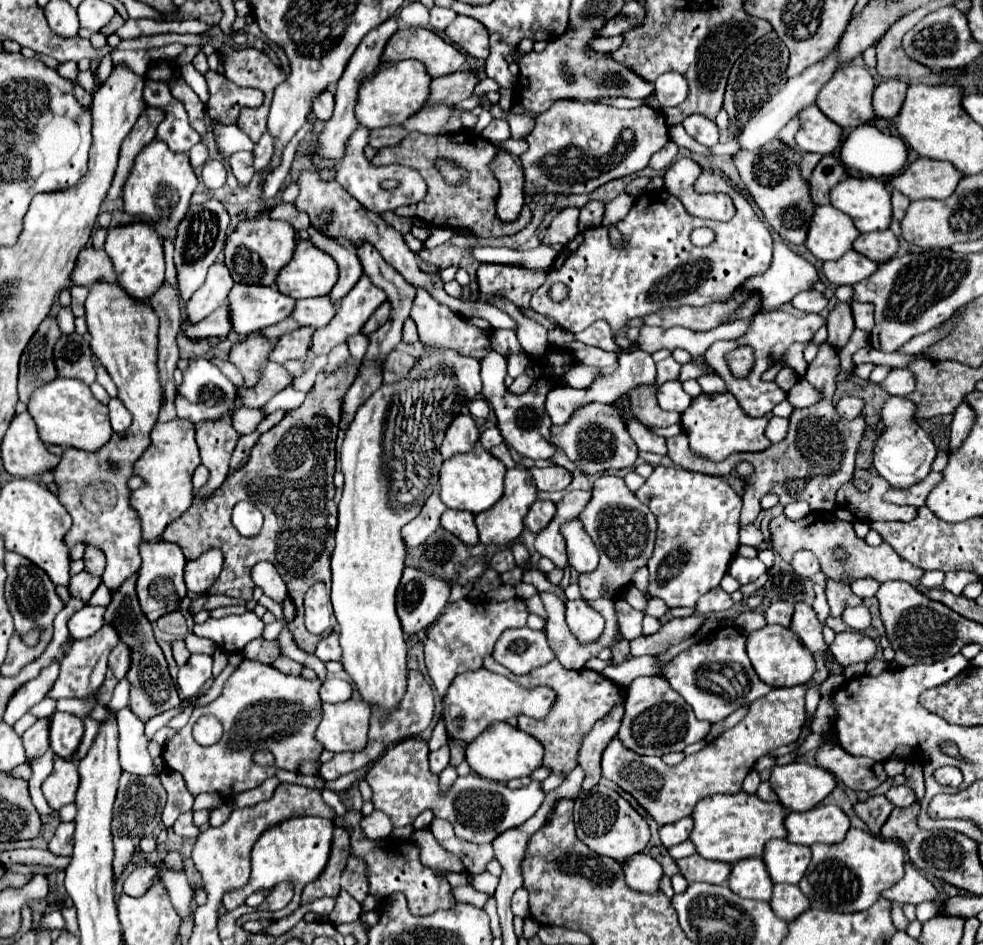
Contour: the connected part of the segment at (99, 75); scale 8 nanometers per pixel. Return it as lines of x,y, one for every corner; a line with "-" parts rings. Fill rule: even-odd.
112,54
106,55
100,62
98,69
95,72
97,83
101,86
105,79
110,75
112,71

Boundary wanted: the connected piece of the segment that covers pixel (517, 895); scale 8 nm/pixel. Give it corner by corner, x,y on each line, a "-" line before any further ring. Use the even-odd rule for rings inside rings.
517,889
513,893
513,899
511,899
511,909
513,909
513,915
519,915
519,917
529,917
529,895
525,889

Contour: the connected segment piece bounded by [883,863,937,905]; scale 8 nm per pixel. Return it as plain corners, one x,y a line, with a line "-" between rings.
905,863
905,877
897,885
885,889
883,897
901,905
919,905
923,901
933,901
937,897
937,889
911,863

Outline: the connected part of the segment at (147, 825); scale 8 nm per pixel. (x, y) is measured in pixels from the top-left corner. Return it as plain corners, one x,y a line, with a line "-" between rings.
123,773
117,789
117,799
113,805
113,845
115,845
115,857
113,857
113,872
115,882
120,878
125,865
131,861
131,855
139,841
143,837
155,837
157,827
161,823
161,813
167,801
167,793
159,781
159,775
139,777

